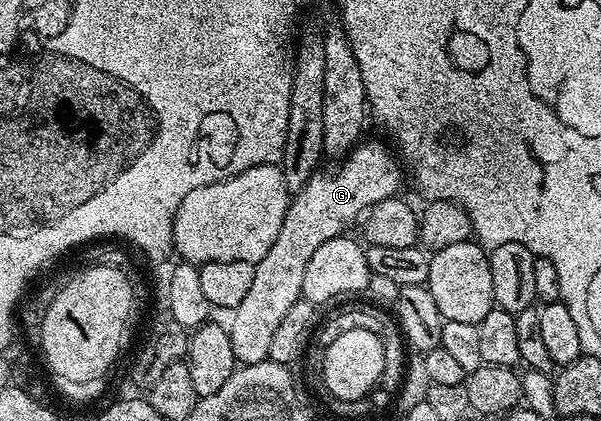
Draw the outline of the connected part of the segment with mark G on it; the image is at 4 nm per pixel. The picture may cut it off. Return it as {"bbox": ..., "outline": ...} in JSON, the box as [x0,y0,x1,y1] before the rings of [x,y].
{"bbox":[229,141,402,365],"outline":[[[366,141],[356,144],[346,157],[332,164],[335,165],[332,169],[316,171],[309,183],[305,183],[305,187],[288,200],[277,240],[273,247],[269,247],[265,259],[255,262],[253,283],[245,299],[241,299],[239,306],[230,314],[229,332],[236,362],[252,365],[268,360],[269,346],[281,319],[285,319],[289,307],[302,298],[305,267],[309,259],[313,259],[313,251],[317,251],[321,243],[329,243],[329,239],[344,236],[346,225],[354,221],[356,224],[372,205],[400,192],[402,177],[379,151],[378,143]]]}

